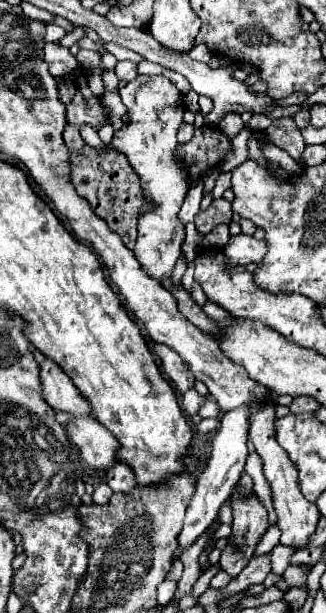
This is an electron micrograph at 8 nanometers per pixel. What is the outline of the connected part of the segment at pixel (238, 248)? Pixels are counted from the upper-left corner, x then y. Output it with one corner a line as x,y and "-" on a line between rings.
236,235
230,237
230,241
224,245
224,255
232,265
248,265
248,263
260,263
268,251
266,239
254,239
250,235

